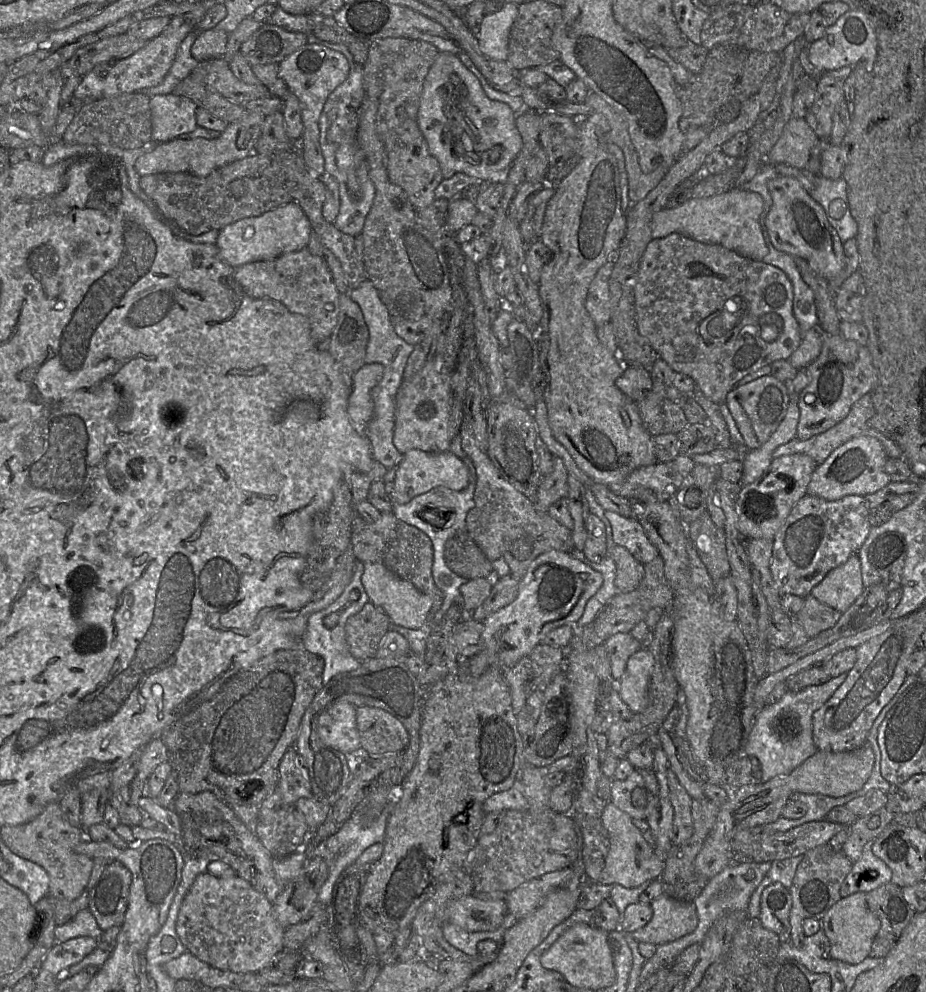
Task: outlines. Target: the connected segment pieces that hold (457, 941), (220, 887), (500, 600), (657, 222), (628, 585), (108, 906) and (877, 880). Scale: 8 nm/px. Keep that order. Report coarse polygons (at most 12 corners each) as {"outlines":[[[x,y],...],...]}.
{"outlines":[[[507,913],[494,931],[468,932],[449,922],[441,928],[451,946],[475,957],[477,944],[493,940],[501,949],[505,931],[518,920]],[[198,875],[176,933],[212,968],[258,973],[283,949],[272,903]],[[500,577],[486,600],[472,612],[483,622],[488,615],[512,603],[519,581]],[[741,188],[662,208],[652,238],[680,233],[756,261],[769,253],[760,194]],[[624,547],[609,548],[620,593],[635,590],[644,565]],[[118,861],[89,890],[88,908],[102,931],[122,926],[131,878]],[[864,845],[841,885],[842,898],[891,882],[891,869]]]}

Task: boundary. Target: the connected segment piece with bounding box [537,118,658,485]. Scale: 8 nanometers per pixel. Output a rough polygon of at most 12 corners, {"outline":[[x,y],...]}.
{"outline":[[578,119],[537,284],[544,400],[594,481],[658,463],[590,283],[626,234],[607,134]]}

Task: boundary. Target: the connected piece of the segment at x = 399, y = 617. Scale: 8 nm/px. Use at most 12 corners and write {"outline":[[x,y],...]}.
{"outline":[[364,563],[370,601],[392,624],[420,629],[432,599],[384,565]]}

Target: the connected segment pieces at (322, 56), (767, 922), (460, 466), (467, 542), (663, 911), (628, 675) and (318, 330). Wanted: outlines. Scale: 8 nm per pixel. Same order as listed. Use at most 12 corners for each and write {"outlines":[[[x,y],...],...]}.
{"outlines":[[[306,44],[279,64],[278,76],[300,101],[301,155],[325,174],[319,119],[346,81],[347,59]],[[774,882],[761,894],[762,925],[790,934],[792,897]],[[411,449],[389,497],[402,505],[435,487],[460,491],[467,465],[451,451]],[[467,531],[446,541],[444,559],[468,580],[486,578],[492,562]],[[662,894],[651,901],[651,920],[631,933],[656,946],[695,930],[693,902]],[[647,648],[630,656],[617,681],[633,713],[648,704],[655,660]],[[306,247],[239,266],[248,296],[306,317],[328,350],[340,293]]]}

